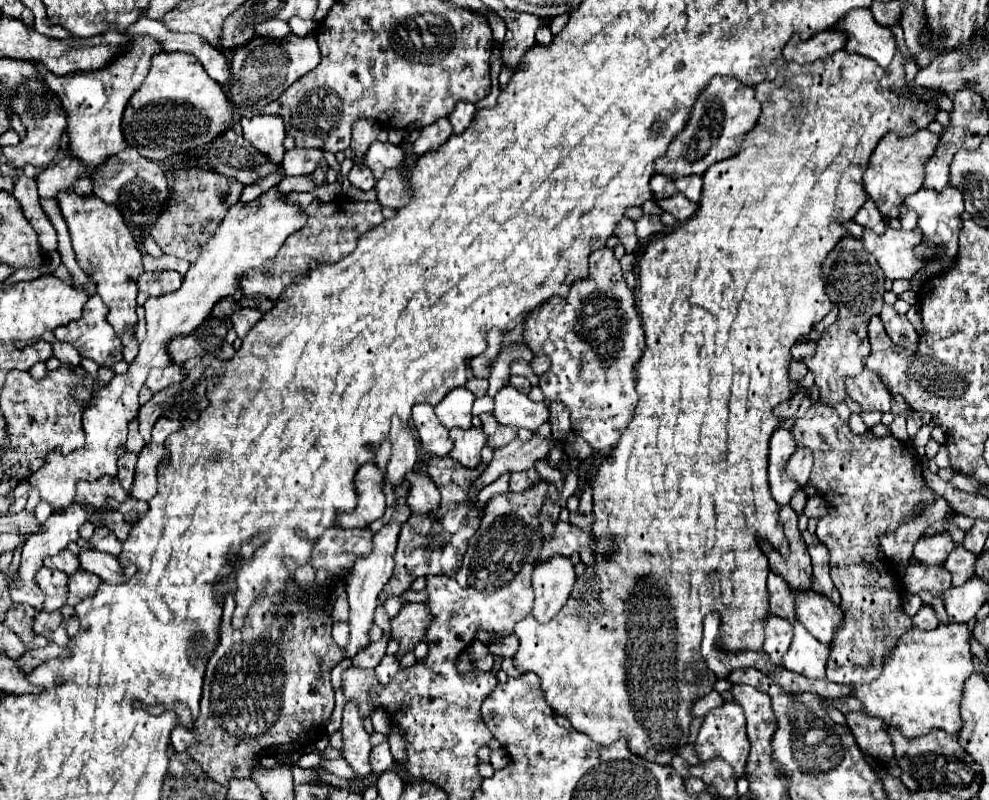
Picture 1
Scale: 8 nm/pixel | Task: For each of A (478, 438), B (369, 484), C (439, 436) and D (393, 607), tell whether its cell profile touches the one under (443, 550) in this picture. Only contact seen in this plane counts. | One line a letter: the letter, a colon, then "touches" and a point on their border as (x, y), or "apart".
A: touches (463, 464)
B: apart
C: touches (438, 455)
D: touches (391, 596)

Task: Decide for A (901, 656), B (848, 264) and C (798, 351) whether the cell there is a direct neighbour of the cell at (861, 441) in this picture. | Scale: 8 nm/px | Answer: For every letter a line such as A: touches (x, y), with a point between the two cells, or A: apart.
A: touches (882, 660)
B: touches (825, 404)
C: apart

